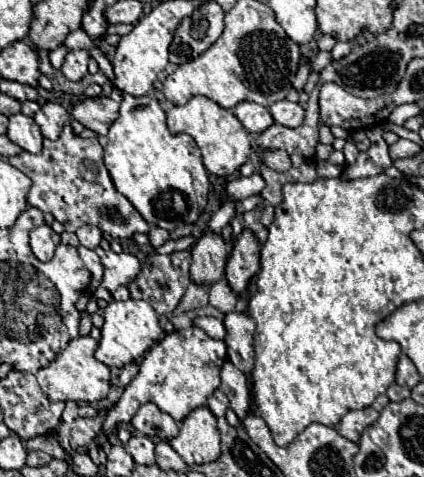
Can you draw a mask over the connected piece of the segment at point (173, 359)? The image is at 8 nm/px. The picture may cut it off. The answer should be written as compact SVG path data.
M177 329L167 333L139 365L137 377L125 387L117 405L107 413L103 423L103 435L111 435L119 421L129 421L137 407L143 403L155 403L163 413L171 415L177 423L181 423L193 409L205 407L207 399L213 391L219 389L219 371L227 359L227 349L223 341L215 341L207 337L201 329Z

